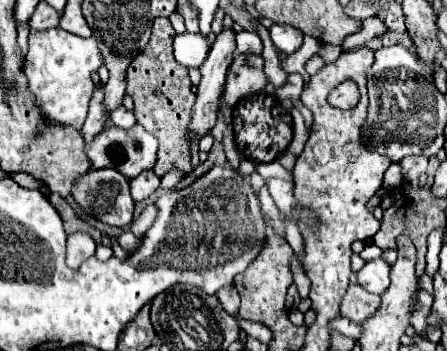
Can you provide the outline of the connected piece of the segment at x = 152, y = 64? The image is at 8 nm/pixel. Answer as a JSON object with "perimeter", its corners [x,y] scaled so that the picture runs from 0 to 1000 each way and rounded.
{"perimeter":[[[347,51],[342,97],[329,137],[298,165],[284,199],[284,268],[302,291],[302,336],[329,376],[351,387],[356,399],[351,462],[342,479],[351,501],[365,501],[387,479],[405,490],[432,484],[409,387],[427,348],[427,302],[436,291],[436,268],[427,262],[427,228],[418,194],[396,182],[396,171],[387,165],[387,131],[383,131],[387,103],[391,85],[378,51]]]}

